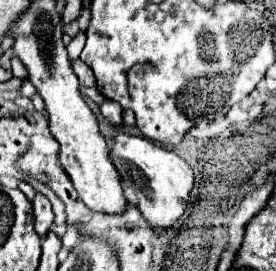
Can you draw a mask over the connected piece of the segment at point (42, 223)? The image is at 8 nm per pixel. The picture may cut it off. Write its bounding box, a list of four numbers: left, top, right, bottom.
[33,194,53,236]

